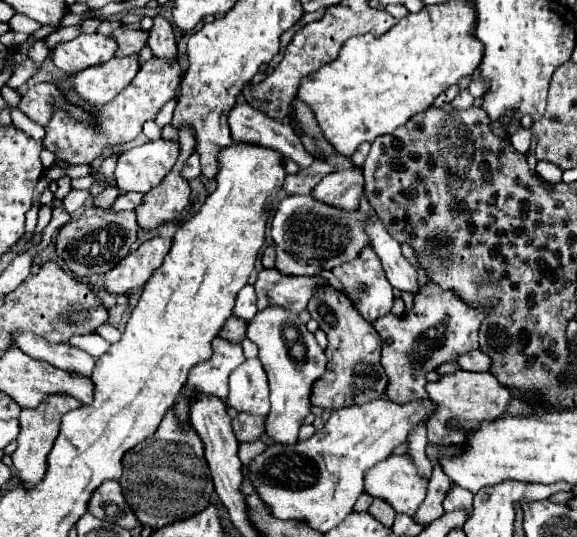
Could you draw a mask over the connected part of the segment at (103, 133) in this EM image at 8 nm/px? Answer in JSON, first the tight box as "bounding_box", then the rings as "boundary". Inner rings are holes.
{"bounding_box":[42,56,184,166],"boundary":[[[152,56],[150,60],[146,60],[140,66],[140,72],[132,80],[132,84],[128,88],[124,88],[116,96],[116,100],[112,100],[108,104],[100,104],[100,106],[84,102],[84,110],[88,110],[92,114],[90,124],[78,122],[68,112],[54,108],[50,122],[44,126],[46,128],[46,136],[42,140],[44,148],[50,150],[56,156],[56,160],[62,160],[70,166],[72,164],[90,166],[96,158],[102,156],[102,152],[108,146],[120,146],[120,144],[134,140],[142,132],[144,122],[156,120],[162,106],[168,100],[176,98],[182,76],[184,76],[184,72],[182,72],[178,60],[160,60],[160,58]]]}

